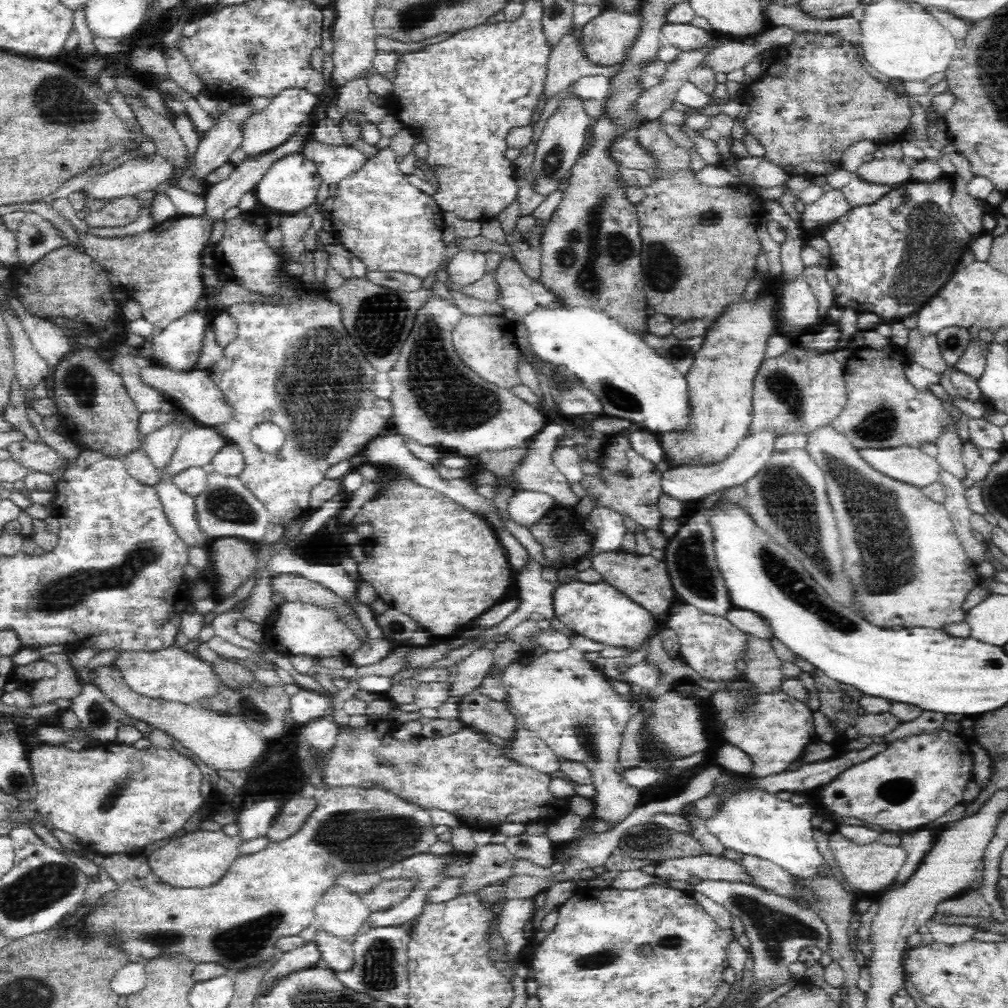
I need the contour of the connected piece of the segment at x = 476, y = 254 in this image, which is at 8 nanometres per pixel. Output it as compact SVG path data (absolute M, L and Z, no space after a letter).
M462 250L452 256L448 264L451 280L458 286L470 286L478 282L486 273L485 253L479 251Z

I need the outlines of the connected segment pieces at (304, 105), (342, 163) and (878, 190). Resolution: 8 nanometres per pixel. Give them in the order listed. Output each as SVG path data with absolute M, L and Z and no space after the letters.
M288 88L273 97L273 102L244 126L245 136L242 152L246 155L245 160L262 159L265 155L272 154L278 148L285 146L286 142L299 132L302 124L311 121L313 108L318 108L320 100L321 96L302 88Z
M311 134L304 140L300 153L317 164L323 182L329 185L338 184L367 160L353 147L332 147L314 140Z
M858 171L851 172L850 180L842 187L842 192L846 199L850 201L852 207L874 204L894 188L900 188L899 185L878 184L866 180Z

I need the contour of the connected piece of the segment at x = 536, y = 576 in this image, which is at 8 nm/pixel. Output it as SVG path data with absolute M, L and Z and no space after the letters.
M536 562L528 573L514 577L518 583L519 594L523 596L522 606L520 610L494 630L490 630L486 635L483 635L480 640L491 638L497 635L505 635L521 624L530 619L532 613L538 613L544 620L554 622L556 614L554 609L554 596L557 592L558 583L546 582L540 577L540 567Z

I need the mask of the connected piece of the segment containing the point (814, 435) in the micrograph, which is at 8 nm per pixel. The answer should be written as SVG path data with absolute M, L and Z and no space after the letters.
M831 423L813 428L809 432L805 448L824 471L830 503L834 505L834 513L838 519L847 570L857 585L859 601L869 612L869 623L942 629L948 622L965 620L965 613L959 606L982 580L976 574L976 565L965 556L946 507L926 498L919 488L890 480L872 470L858 456L852 443Z

